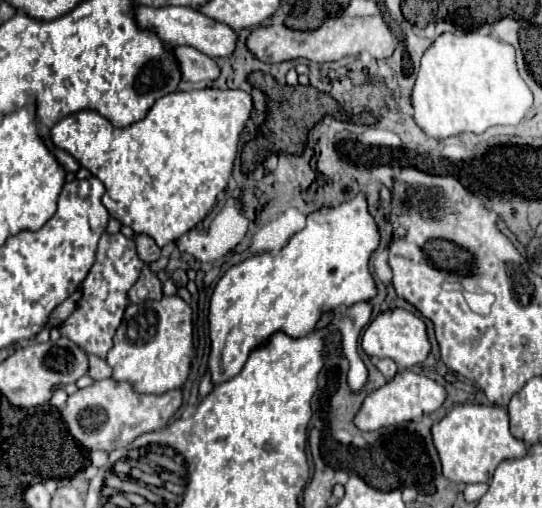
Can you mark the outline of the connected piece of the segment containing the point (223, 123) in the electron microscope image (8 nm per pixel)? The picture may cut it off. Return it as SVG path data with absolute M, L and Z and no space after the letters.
M206 88L168 94L156 100L144 120L126 128L112 126L94 110L80 110L58 120L50 130L50 138L56 148L70 152L106 186L102 202L112 218L120 220L124 226L130 226L136 234L152 236L162 248L202 222L216 204L218 194L226 190L232 176L240 134L252 116L254 104L248 92Z

